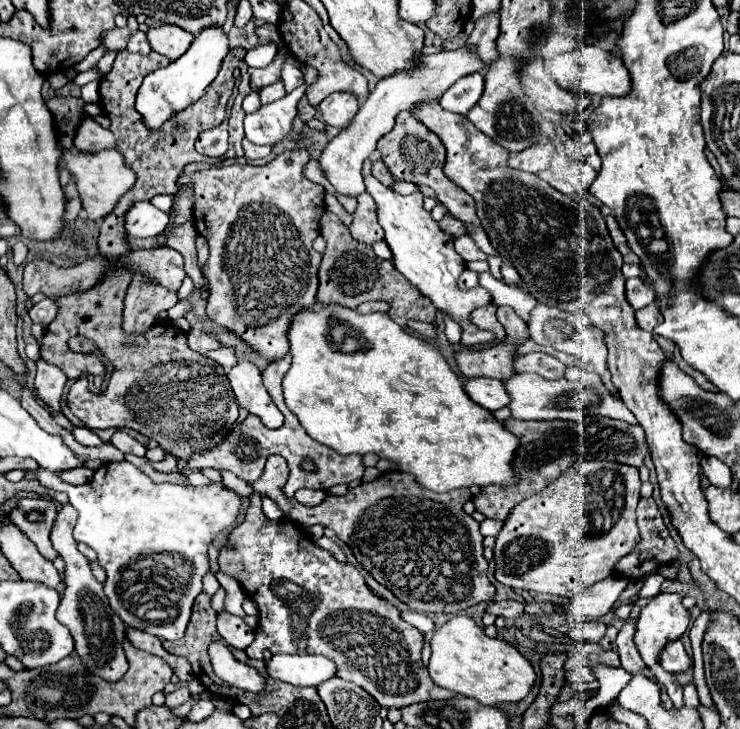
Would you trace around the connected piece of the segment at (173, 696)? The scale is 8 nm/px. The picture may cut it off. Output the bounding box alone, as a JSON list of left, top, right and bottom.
[165,688,191,708]

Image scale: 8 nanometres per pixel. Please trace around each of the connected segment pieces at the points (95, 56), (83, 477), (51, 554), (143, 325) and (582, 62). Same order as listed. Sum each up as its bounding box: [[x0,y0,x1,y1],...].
[[75,48,107,72],[61,466,93,484],[9,498,59,560],[123,274,179,334],[551,44,631,96]]

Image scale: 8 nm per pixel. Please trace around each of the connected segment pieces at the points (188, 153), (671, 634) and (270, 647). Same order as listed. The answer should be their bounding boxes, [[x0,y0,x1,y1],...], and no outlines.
[[99,48,245,258],[635,592,689,708],[219,492,455,708]]

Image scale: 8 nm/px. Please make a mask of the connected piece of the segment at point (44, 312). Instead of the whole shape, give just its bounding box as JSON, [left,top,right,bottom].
[29,298,57,326]

